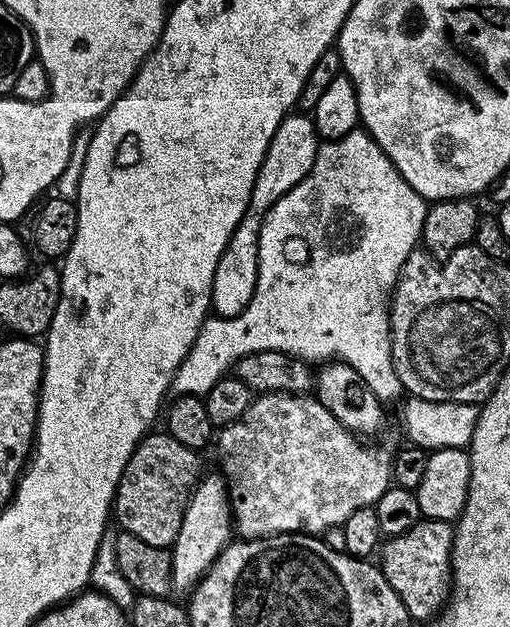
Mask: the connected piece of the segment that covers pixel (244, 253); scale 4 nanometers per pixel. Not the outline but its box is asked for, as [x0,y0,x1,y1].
[210,114,321,318]

